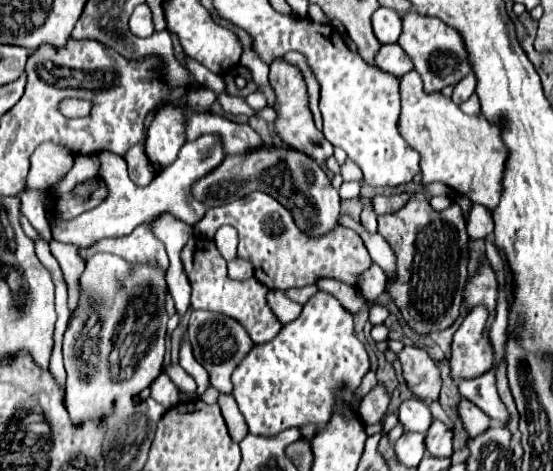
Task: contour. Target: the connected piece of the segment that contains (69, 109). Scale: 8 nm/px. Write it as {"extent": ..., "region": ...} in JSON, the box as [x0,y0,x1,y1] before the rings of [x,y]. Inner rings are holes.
{"extent":[60,98,92,118],"region":[[[68,98],[60,104],[60,110],[64,116],[68,118],[80,118],[80,116],[86,116],[90,112],[92,104],[88,100],[78,100],[78,98]]]}

